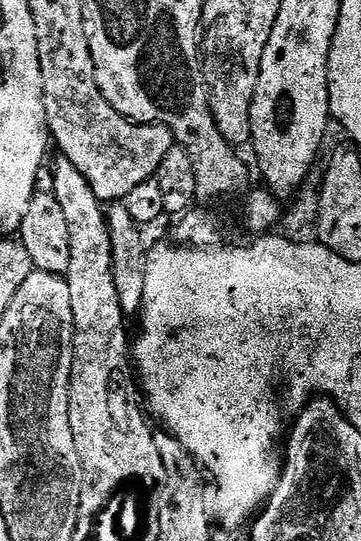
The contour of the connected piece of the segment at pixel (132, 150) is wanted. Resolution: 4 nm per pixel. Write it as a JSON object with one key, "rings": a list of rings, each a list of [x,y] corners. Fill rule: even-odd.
{"rings":[[[66,16],[65,22],[61,25],[55,24],[50,17],[36,18],[35,28],[37,29],[37,41],[39,42],[39,64],[41,65],[41,77],[43,78],[43,100],[47,110],[47,129],[50,138],[59,146],[59,153],[62,158],[68,159],[89,181],[89,189],[104,205],[115,205],[120,201],[126,200],[133,189],[145,181],[156,178],[159,173],[161,161],[171,151],[173,146],[173,136],[171,130],[167,127],[158,125],[144,125],[133,123],[125,118],[101,93],[101,89],[95,80],[95,66],[91,56],[91,44],[88,36],[83,33],[77,33],[71,39],[72,33],[82,30],[84,27],[76,23],[73,16]]]}

